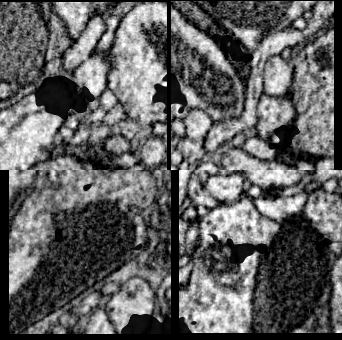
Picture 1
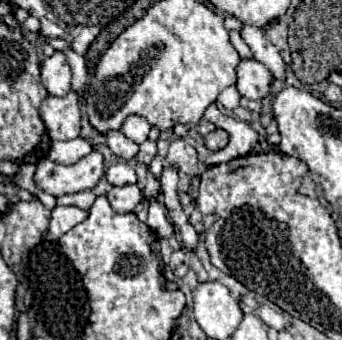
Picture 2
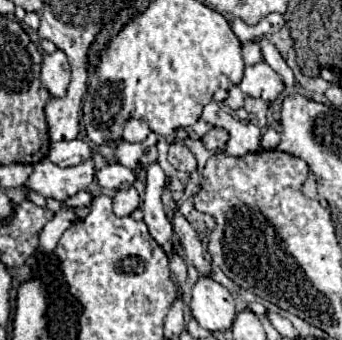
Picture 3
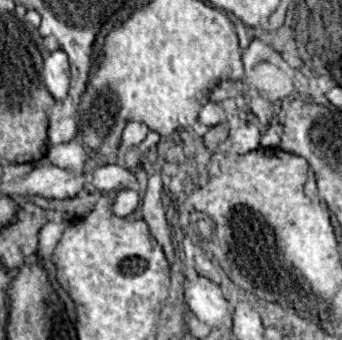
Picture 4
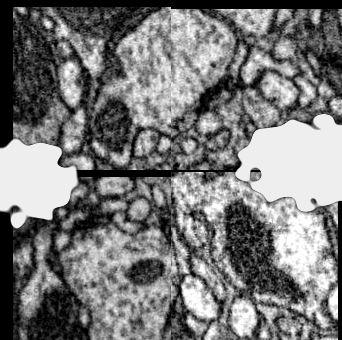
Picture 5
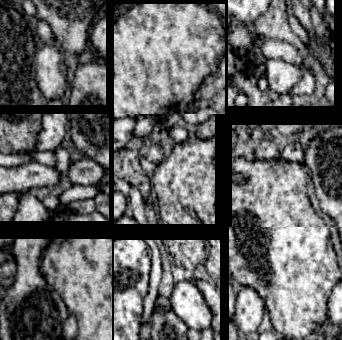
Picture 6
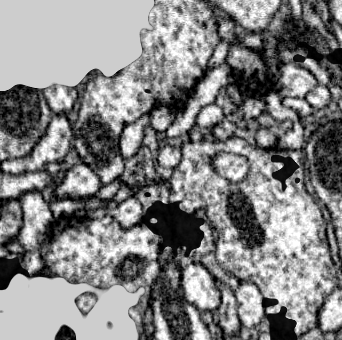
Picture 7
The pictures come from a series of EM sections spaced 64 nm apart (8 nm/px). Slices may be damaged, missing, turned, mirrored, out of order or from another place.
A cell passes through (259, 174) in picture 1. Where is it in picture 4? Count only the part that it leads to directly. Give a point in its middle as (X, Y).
(52, 182)

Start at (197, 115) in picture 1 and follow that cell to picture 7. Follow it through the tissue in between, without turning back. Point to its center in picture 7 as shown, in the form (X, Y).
(132, 139)

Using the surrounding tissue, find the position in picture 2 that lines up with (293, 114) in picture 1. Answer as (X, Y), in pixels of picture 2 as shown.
(39, 113)

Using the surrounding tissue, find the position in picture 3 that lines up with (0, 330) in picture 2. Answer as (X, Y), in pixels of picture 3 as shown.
(0, 330)

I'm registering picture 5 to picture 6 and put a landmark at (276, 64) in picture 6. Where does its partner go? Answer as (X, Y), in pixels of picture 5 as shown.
(283, 81)

